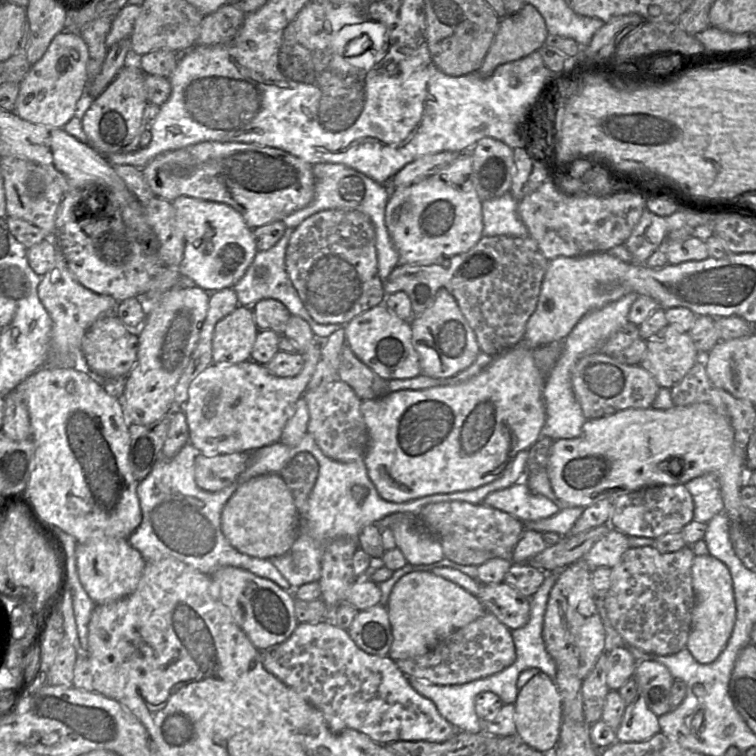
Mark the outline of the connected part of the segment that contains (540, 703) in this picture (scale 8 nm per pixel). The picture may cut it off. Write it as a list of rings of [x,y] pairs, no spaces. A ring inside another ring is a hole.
[[[539,672],[519,690],[514,703],[515,734],[528,746],[540,752],[556,747],[563,719],[562,698],[553,679]]]

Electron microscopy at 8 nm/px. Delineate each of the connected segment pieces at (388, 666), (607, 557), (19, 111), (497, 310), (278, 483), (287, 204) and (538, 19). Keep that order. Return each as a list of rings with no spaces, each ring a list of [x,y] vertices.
[[[330,619],[321,620],[315,623],[299,623],[293,633],[282,643],[279,643],[262,652],[262,663],[265,669],[283,682],[286,686],[296,691],[306,701],[319,709],[332,731],[342,731],[344,729],[353,729],[366,734],[371,740],[379,744],[389,744],[396,741],[429,741],[443,742],[452,737],[456,730],[445,718],[438,712],[435,704],[428,698],[417,693],[409,684],[408,677],[403,674],[389,656],[369,655],[358,648],[349,637],[346,630],[336,626]]]
[[[611,528],[591,547],[583,560],[591,569],[612,568],[619,562],[622,554],[629,547],[628,535],[618,529]]]
[[[62,31],[51,41],[42,58],[31,65],[29,72],[19,84],[19,94],[14,112],[28,122],[63,128],[75,115],[77,104],[82,98],[88,85],[88,46],[77,31]]]
[[[483,236],[467,252],[430,264],[399,263],[383,282],[383,288],[387,296],[405,292],[411,301],[413,316],[429,308],[438,290],[445,288],[455,298],[480,350],[495,357],[521,343],[526,324],[536,310],[549,262],[530,236]]]
[[[280,474],[254,477],[243,483],[227,501],[221,515],[221,528],[229,543],[239,552],[272,559],[288,552],[299,534],[300,519],[293,496]]]
[[[201,142],[158,155],[142,168],[143,176],[158,198],[172,202],[178,197],[223,203],[238,211],[252,230],[283,221],[293,212],[311,203],[315,194],[315,177],[311,164],[285,151],[249,143]]]
[[[526,4],[516,14],[500,19],[492,45],[476,72],[482,78],[491,76],[498,66],[540,50],[548,34],[542,15]]]

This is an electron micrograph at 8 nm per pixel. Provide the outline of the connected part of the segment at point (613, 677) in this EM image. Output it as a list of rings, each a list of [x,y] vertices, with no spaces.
[[[623,647],[607,651],[607,685],[610,690],[619,690],[628,680],[633,679],[638,661]]]

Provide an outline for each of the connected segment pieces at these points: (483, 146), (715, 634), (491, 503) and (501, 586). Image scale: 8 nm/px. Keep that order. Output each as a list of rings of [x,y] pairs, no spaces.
[[[482,138],[470,151],[473,183],[481,201],[510,192],[515,175],[513,149],[500,140]]]
[[[695,555],[692,562],[695,605],[686,648],[701,664],[713,662],[724,650],[736,621],[733,582],[728,567],[711,555]]]
[[[524,480],[492,492],[483,502],[484,505],[508,513],[521,522],[540,520],[560,511],[553,501],[531,490]]]
[[[506,582],[481,584],[478,596],[486,611],[508,629],[523,627],[530,617],[530,599]]]

